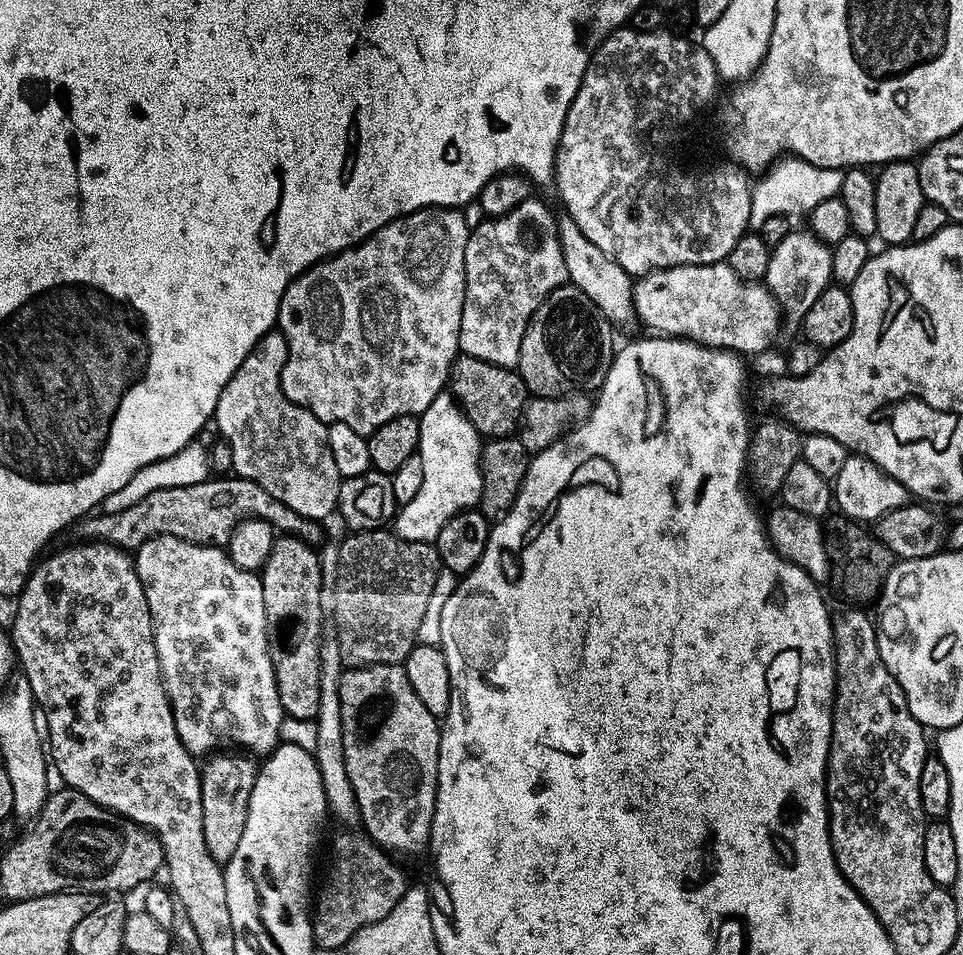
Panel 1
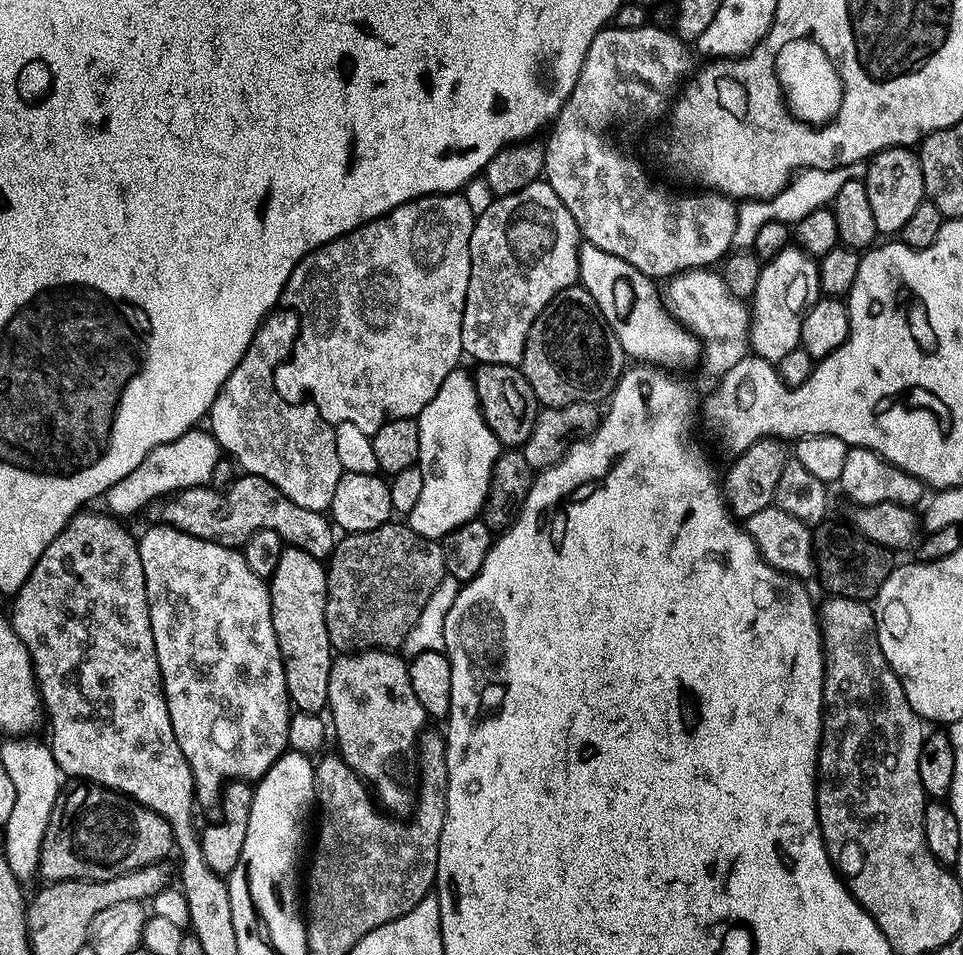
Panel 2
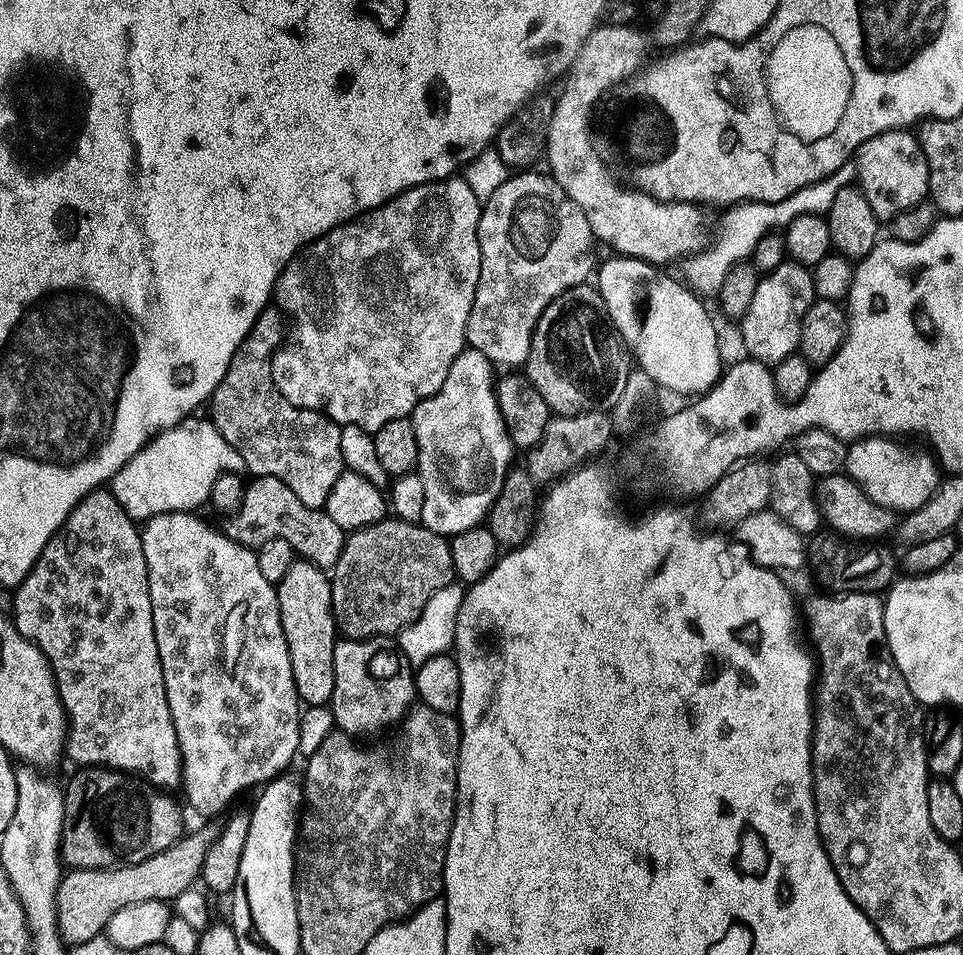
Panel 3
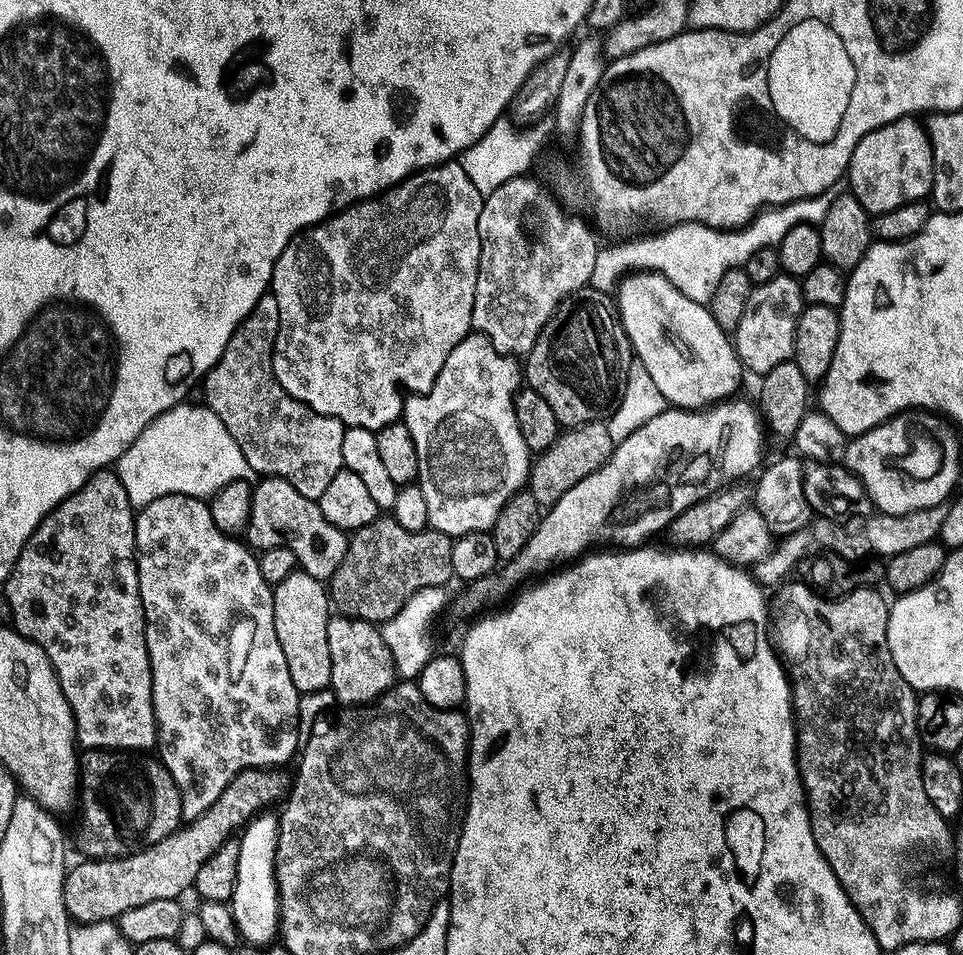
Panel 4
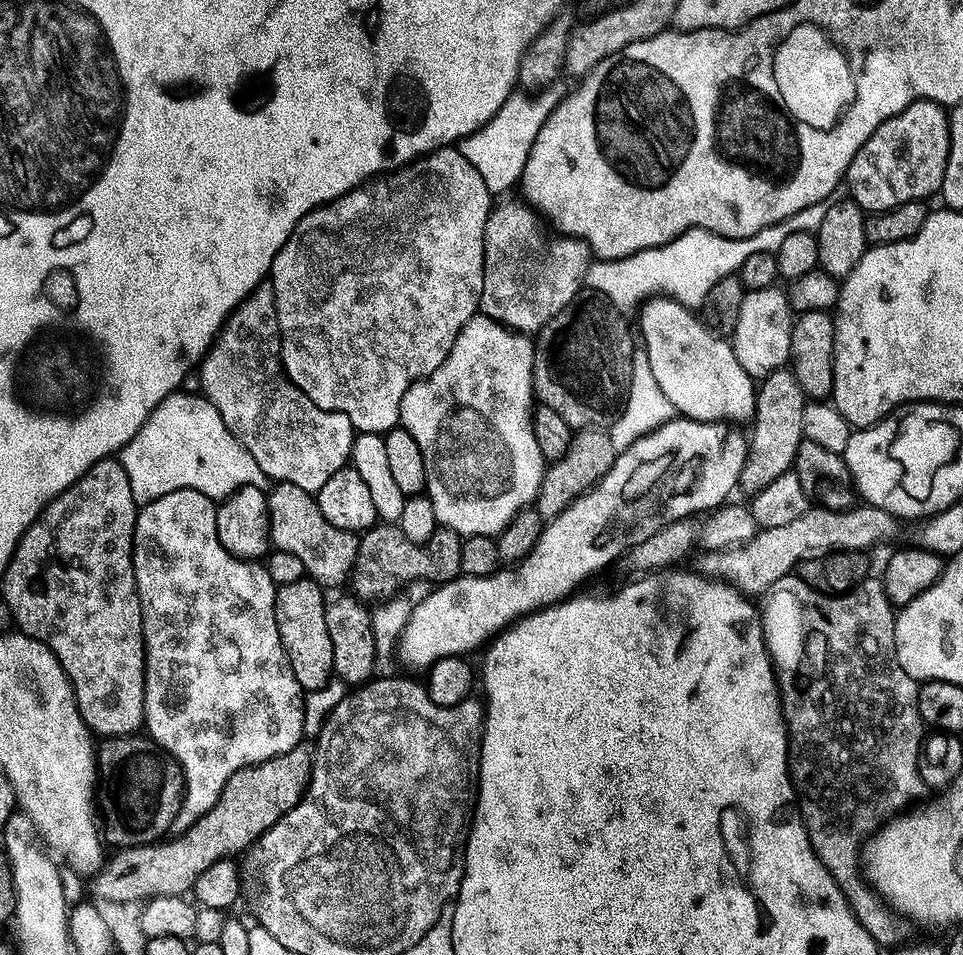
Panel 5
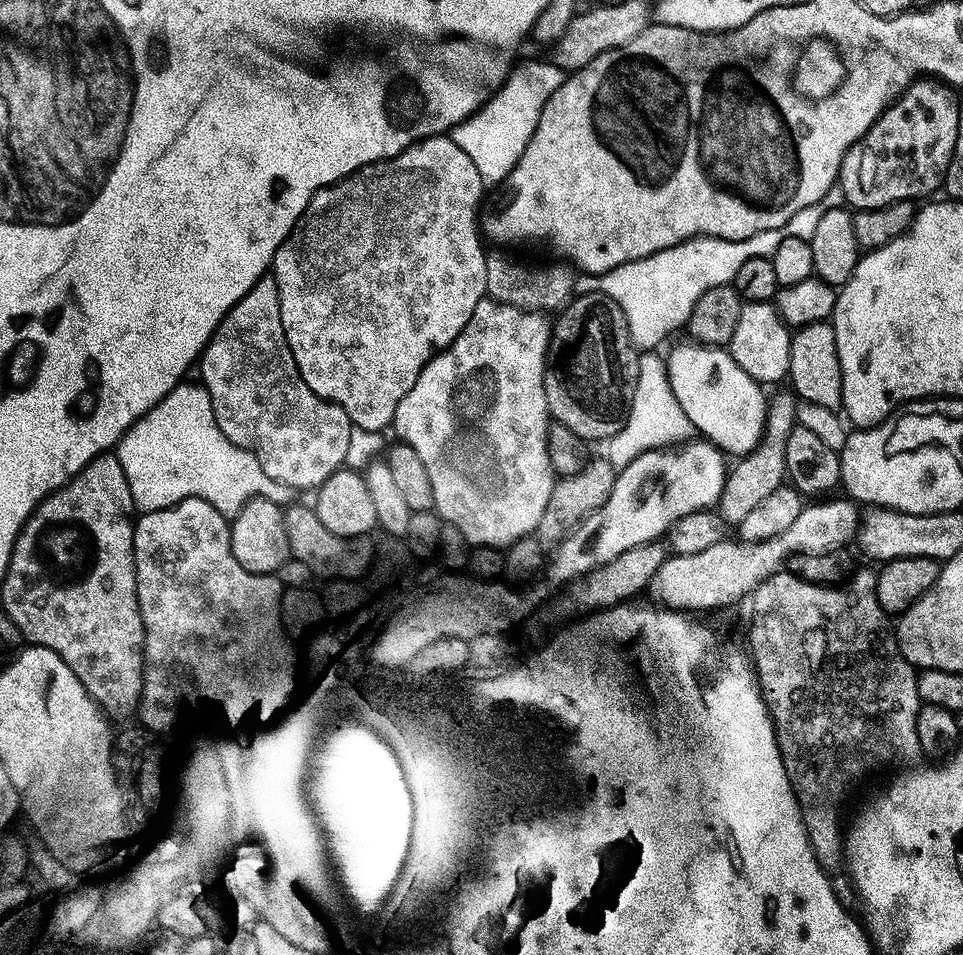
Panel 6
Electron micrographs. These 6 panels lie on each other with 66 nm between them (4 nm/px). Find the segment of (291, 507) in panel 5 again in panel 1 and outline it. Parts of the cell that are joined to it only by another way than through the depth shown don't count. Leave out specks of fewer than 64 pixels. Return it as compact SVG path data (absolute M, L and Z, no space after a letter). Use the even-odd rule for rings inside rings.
M237 475L209 478L194 486L166 486L166 490L154 490L154 494L146 494L142 502L134 502L134 506L126 506L126 510L101 511L83 517L78 529L81 541L113 544L125 550L140 548L155 536L173 536L195 544L224 546L232 537L232 531L244 520L265 520L277 533L296 536L313 546L319 545L321 525L317 521L294 514L294 510L266 494L262 486Z

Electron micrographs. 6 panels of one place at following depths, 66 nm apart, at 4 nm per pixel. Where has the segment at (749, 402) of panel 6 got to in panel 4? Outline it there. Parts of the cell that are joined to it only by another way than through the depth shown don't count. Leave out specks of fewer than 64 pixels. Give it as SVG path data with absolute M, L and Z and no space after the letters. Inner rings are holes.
M646 271L625 276L615 289L614 299L635 359L646 366L650 378L654 378L654 386L662 390L669 405L683 409L703 409L729 399L735 393L732 391L740 384L742 365L729 333L722 330L719 319L708 304L699 304L686 298L686 294L682 294L682 290L674 286L674 282L657 272Z

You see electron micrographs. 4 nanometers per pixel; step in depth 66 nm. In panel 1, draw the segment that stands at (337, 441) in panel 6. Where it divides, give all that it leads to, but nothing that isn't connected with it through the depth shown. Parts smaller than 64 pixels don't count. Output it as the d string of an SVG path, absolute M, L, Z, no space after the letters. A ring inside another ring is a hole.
M279 330L268 332L246 354L242 366L234 370L230 382L218 398L214 425L219 435L228 443L234 454L232 472L243 480L256 482L266 490L266 494L282 502L294 514L302 514L307 520L324 522L328 515L338 508L341 475L338 466L334 466L334 456L328 445L328 425L319 420L309 408L298 406L286 398L280 385L282 366L288 361L288 340Z

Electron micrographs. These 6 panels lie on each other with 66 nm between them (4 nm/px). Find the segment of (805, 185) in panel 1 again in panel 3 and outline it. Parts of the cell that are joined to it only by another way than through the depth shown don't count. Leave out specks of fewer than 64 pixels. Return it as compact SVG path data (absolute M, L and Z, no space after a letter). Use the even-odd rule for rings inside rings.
M835 179L819 180L794 194L790 194L777 204L757 204L745 202L729 207L720 224L720 233L715 233L709 247L704 248L694 256L689 256L683 261L684 276L682 280L687 287L701 297L710 295L715 297L719 293L726 274L734 264L747 261L752 251L758 244L758 240L768 233L775 233L788 227L788 223L802 214L814 214L815 216L827 214L830 210L830 202L834 202L838 184Z

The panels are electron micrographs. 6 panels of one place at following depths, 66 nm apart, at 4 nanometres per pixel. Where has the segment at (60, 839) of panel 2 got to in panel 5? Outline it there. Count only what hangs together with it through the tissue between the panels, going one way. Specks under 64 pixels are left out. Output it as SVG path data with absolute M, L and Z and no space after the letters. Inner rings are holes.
M147 734L109 736L101 739L95 749L99 779L116 784L121 792L120 820L128 836L120 832L118 825L110 825L108 832L116 846L155 844L173 831L172 823L180 816L184 801L184 772L180 769L180 763L162 747L146 754L152 739Z

